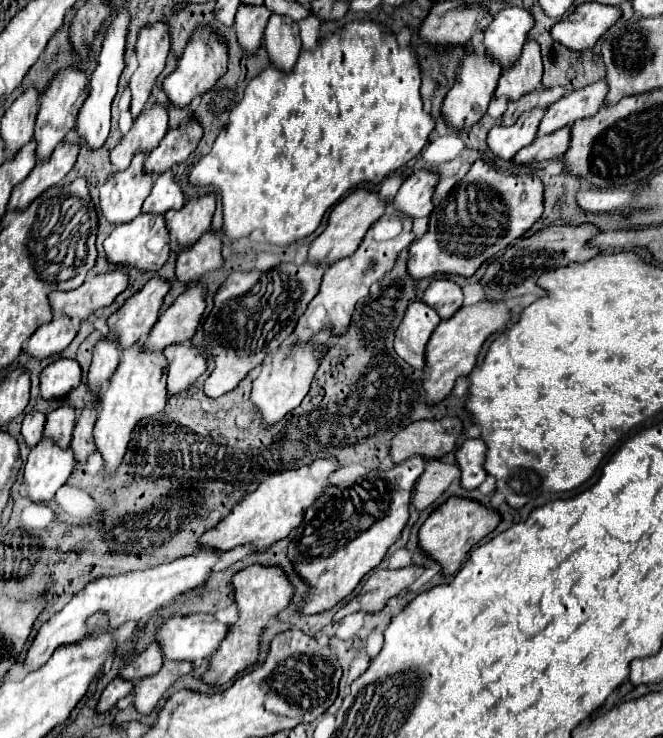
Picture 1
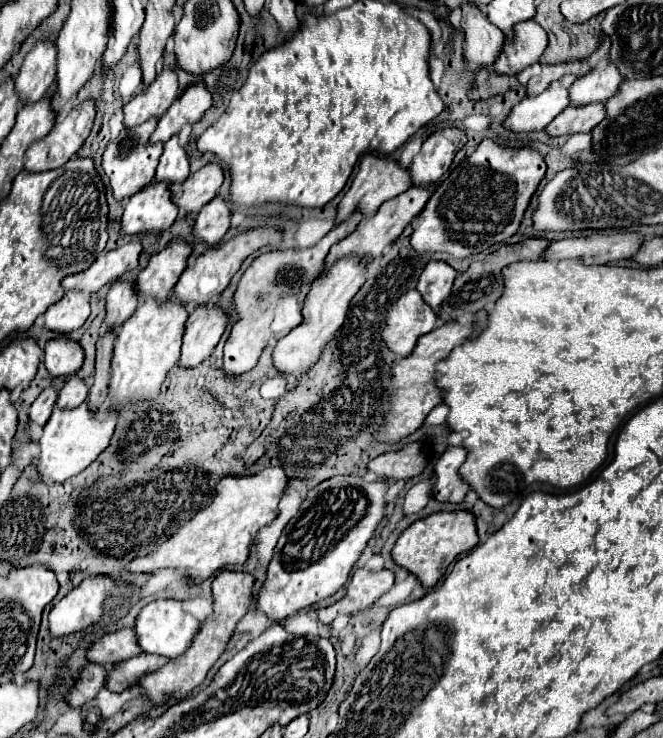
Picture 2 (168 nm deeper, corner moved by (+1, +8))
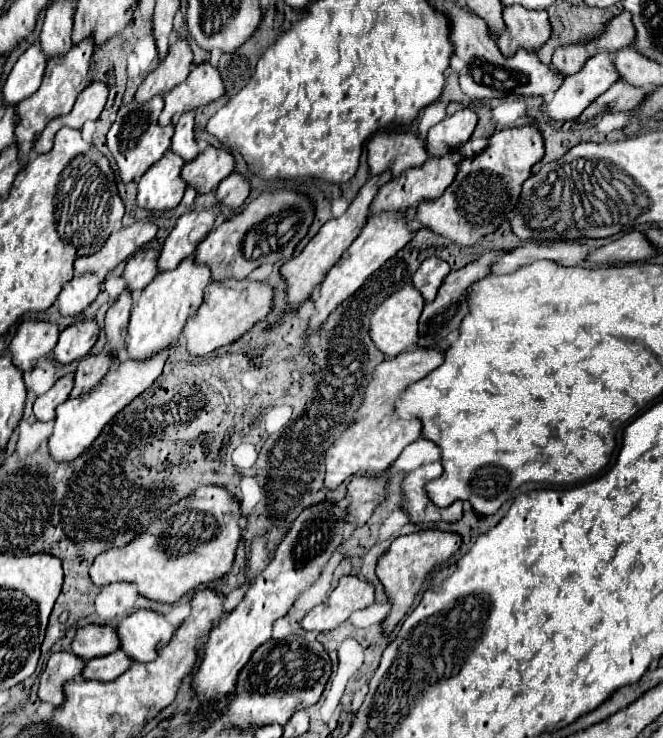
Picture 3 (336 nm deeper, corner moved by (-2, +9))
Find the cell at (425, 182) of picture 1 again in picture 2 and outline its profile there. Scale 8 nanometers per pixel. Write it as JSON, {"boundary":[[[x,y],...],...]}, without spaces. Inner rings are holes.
{"boundary":[[[445,127],[431,133],[421,151],[413,157],[409,165],[409,173],[413,179],[413,185],[431,185],[433,181],[439,181],[443,173],[447,173],[455,153],[467,143],[467,135],[459,127]]]}

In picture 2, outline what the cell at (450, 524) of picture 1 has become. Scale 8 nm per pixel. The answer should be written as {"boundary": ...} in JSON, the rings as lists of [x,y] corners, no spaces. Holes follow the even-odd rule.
{"boundary":[[[443,511],[443,513],[433,513],[427,519],[419,519],[411,523],[397,543],[393,545],[391,557],[393,563],[407,569],[411,575],[417,577],[417,581],[425,587],[431,589],[437,585],[437,581],[445,575],[447,567],[463,553],[469,553],[477,545],[477,529],[475,529],[475,519],[467,511]]]}

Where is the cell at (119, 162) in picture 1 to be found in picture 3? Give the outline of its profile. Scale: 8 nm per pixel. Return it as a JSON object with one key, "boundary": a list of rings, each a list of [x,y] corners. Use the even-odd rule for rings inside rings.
{"boundary":[[[174,38],[168,56],[156,66],[156,70],[152,70],[144,78],[144,82],[140,84],[140,88],[134,94],[134,100],[148,102],[150,98],[154,98],[158,94],[164,96],[174,86],[178,86],[186,80],[190,66],[192,66],[192,50],[190,50],[188,42]]]}

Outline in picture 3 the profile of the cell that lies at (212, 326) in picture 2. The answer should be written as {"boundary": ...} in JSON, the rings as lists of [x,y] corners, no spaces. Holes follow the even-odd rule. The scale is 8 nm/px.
{"boundary":[[[222,280],[210,282],[204,290],[204,302],[196,316],[184,326],[186,348],[192,356],[206,356],[220,346],[238,340],[254,322],[262,320],[272,308],[272,288],[254,280]]]}

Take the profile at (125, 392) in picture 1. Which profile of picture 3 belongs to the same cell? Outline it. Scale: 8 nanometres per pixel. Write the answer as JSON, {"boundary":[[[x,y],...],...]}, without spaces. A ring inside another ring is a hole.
{"boundary":[[[194,256],[182,260],[182,264],[174,270],[156,274],[156,278],[142,290],[130,314],[126,340],[128,358],[146,360],[162,350],[176,348],[188,318],[192,318],[198,312],[198,306],[202,304],[206,284],[210,284],[210,270],[206,266],[196,266]]]}

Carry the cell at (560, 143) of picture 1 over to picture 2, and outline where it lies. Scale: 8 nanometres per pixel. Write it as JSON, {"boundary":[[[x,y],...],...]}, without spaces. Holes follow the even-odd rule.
{"boundary":[[[589,103],[589,105],[571,105],[567,111],[563,111],[559,117],[553,119],[553,123],[545,129],[549,135],[573,135],[573,133],[585,133],[591,131],[595,125],[599,125],[605,119],[605,103]]]}

